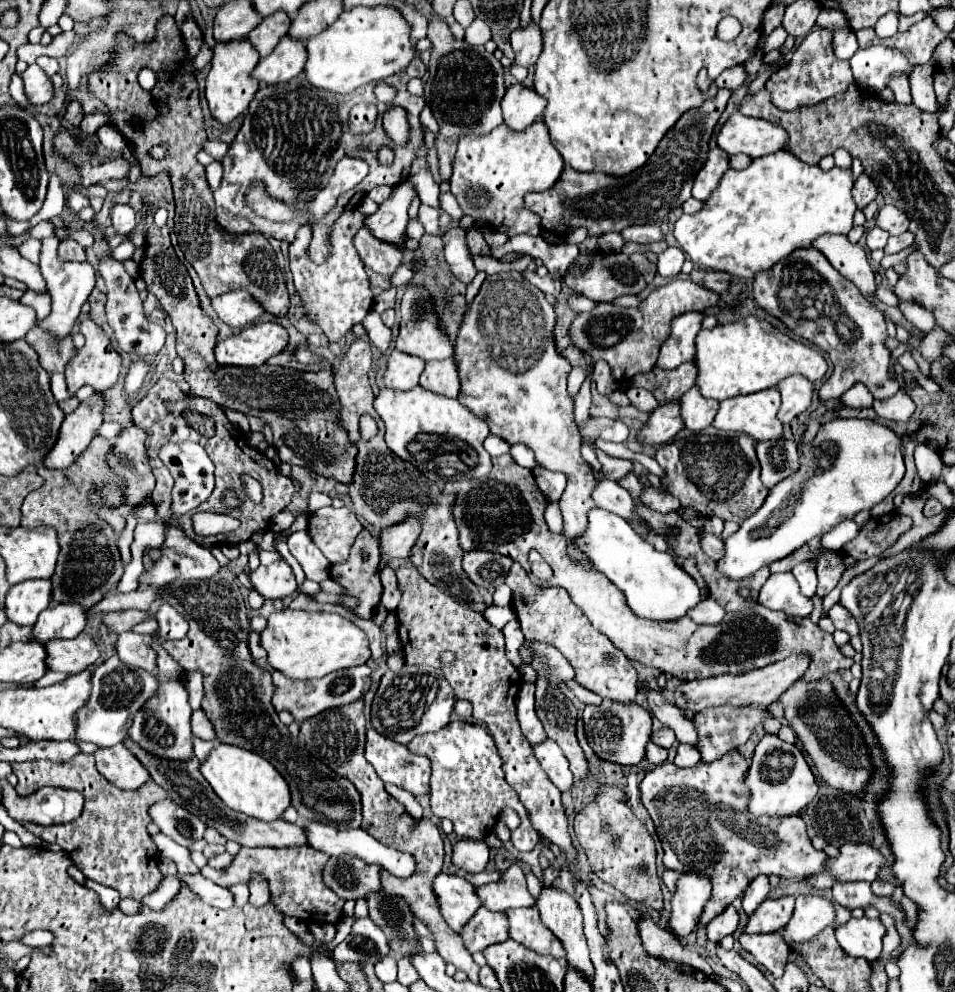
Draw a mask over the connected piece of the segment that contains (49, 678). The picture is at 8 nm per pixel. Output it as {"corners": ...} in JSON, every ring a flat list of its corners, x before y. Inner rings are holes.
{"corners":[[48,671,39,681,35,682,34,687,41,688,65,680,69,675,61,672]]}

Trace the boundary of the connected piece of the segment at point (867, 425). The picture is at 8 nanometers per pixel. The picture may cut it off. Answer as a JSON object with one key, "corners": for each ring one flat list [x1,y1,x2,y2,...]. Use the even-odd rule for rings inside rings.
{"corners":[[836,418,826,422,814,442,804,448,800,470,778,482,764,506,746,518,738,532,724,540,724,554,716,560,716,570,730,580,742,580,762,566,784,558,808,540,824,534,840,520,852,518,860,510,870,510,882,502,902,480,902,444,894,430,872,420],[826,458,828,466,822,466]]}

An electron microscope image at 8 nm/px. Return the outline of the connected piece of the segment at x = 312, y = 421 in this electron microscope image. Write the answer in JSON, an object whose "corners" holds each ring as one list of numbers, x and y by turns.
{"corners":[[146,234,140,278,146,282,146,290,158,298,162,310,172,318,176,328,176,350,184,362,184,380,192,394,208,398,218,406,258,416,270,424,276,436,274,448,282,462,300,464,326,478,350,482,356,462,356,446,348,440,346,430,340,430,334,424,338,396,332,372,298,372,268,364,258,368,220,366,214,358,218,328,200,308,192,278,186,266,178,260,168,234]]}

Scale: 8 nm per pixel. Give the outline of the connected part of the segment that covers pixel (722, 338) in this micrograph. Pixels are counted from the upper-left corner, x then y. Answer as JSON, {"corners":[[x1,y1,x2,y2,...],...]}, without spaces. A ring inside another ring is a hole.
{"corners":[[754,314,722,326,718,324,712,330,700,330,696,336,694,362,698,366,696,386,700,386,700,392,706,398,716,400,772,388,792,374,802,374,816,382,822,380,828,370,826,360,818,350,802,344,800,340,794,340,788,334,782,334,776,326]]}

